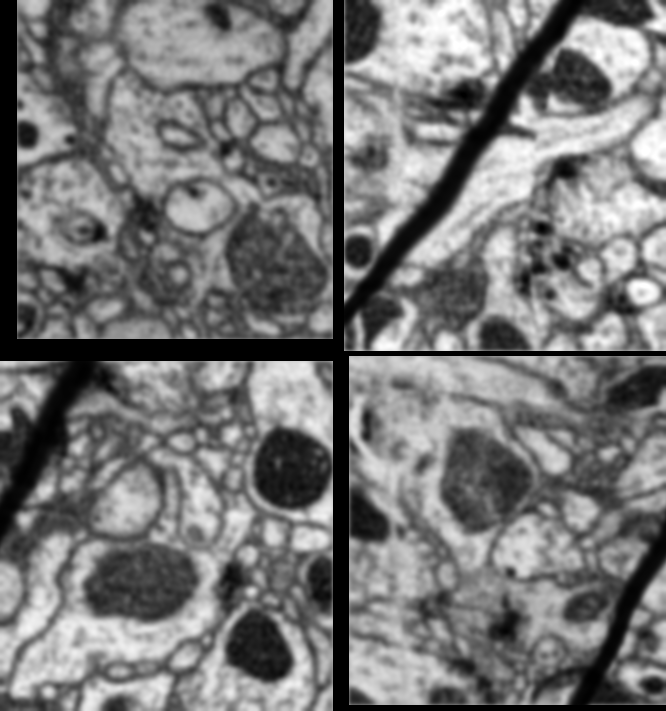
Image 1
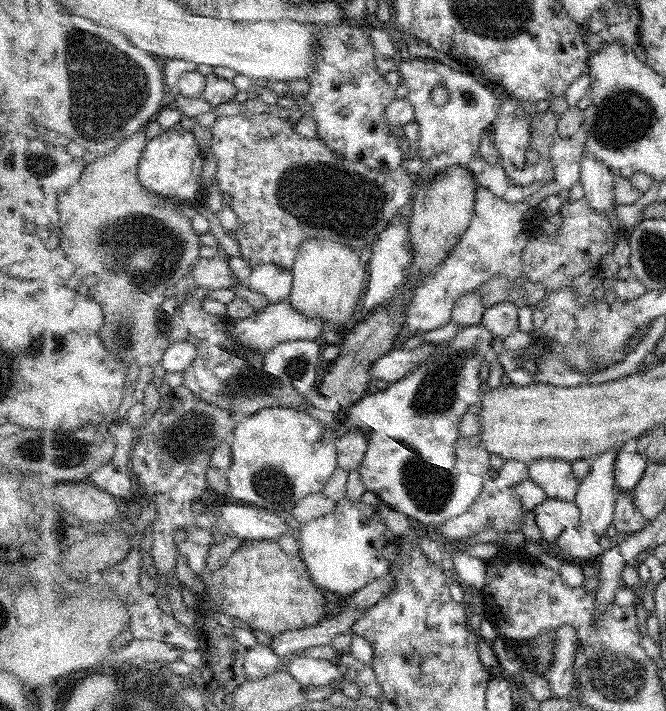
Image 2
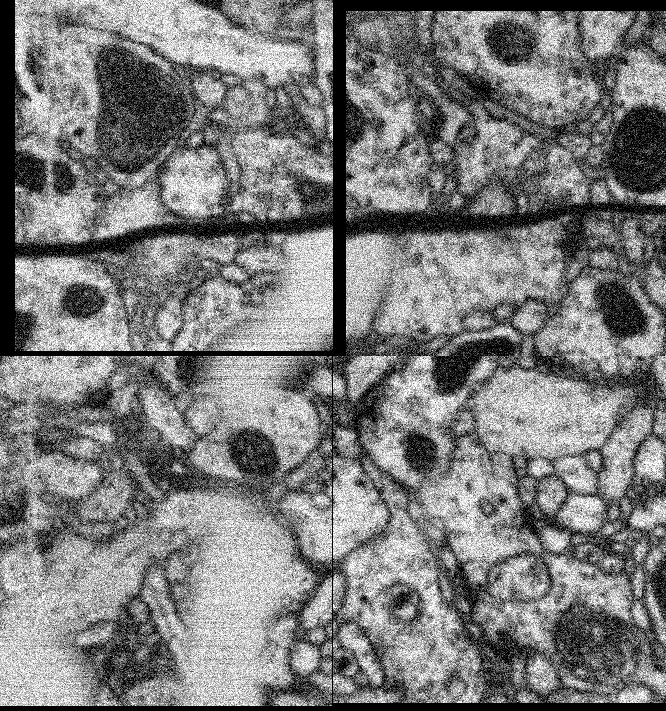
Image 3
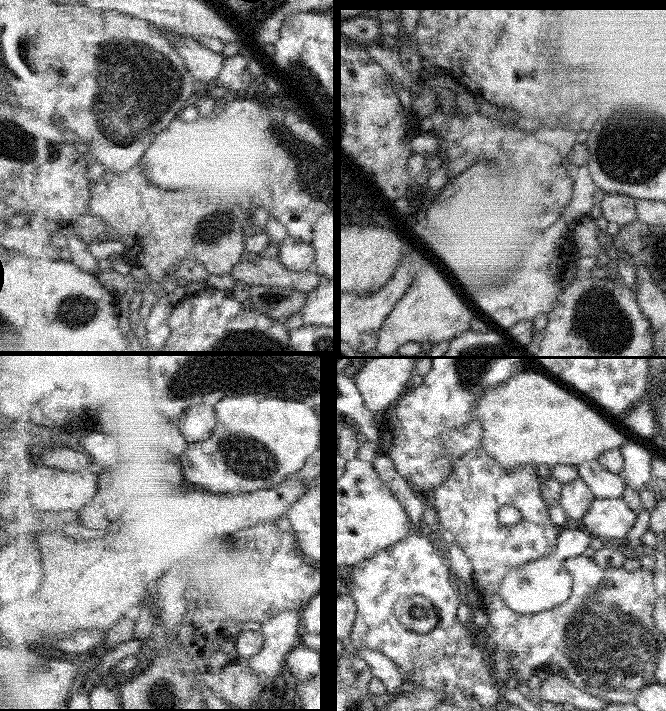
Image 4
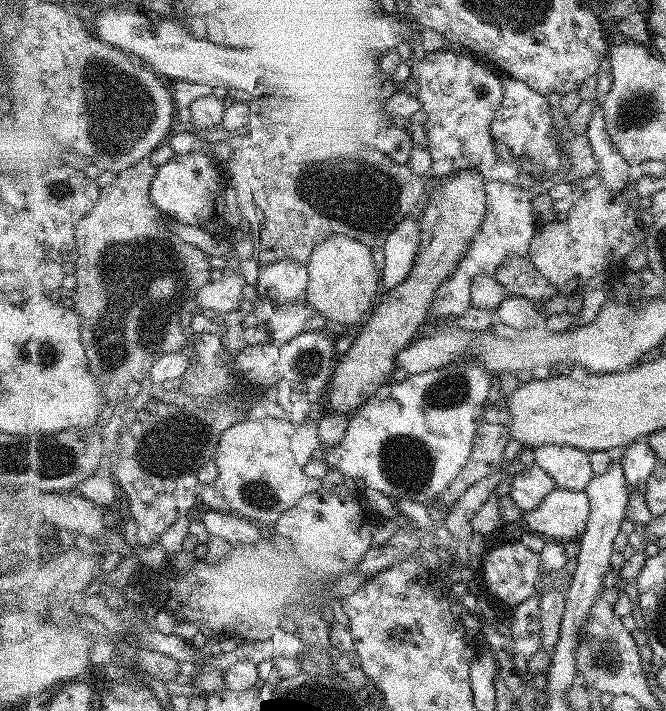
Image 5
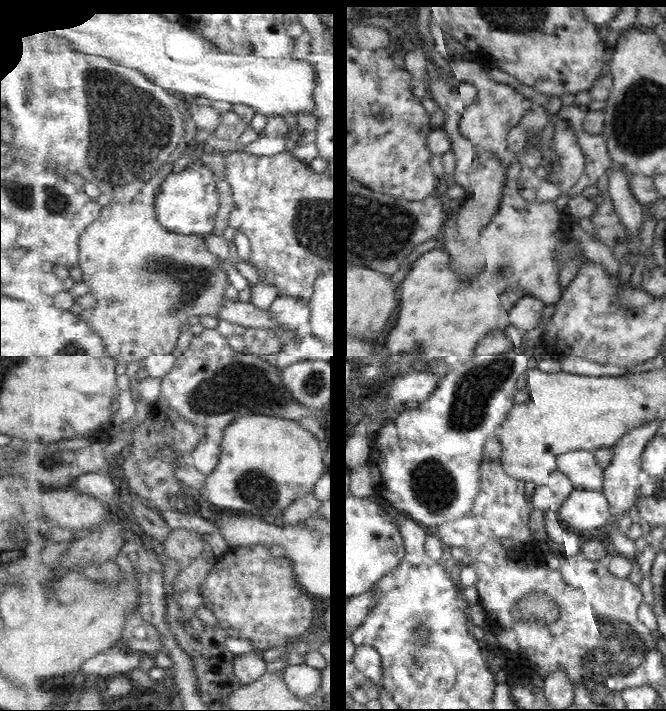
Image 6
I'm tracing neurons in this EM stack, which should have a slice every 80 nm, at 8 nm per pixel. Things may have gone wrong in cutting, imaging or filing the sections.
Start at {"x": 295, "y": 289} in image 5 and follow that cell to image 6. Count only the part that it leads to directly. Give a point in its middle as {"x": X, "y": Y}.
{"x": 290, "y": 312}

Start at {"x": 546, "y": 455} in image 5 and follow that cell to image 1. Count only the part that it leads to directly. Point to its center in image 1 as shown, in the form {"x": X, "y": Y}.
{"x": 268, "y": 109}

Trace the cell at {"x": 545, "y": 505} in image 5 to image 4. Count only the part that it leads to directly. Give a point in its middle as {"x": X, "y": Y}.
{"x": 614, "y": 519}

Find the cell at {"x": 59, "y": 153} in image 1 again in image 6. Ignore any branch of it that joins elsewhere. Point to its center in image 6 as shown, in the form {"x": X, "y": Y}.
{"x": 358, "y": 545}

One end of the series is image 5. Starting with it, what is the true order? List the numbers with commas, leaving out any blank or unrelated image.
5, 2, 6, 3, 4, 1

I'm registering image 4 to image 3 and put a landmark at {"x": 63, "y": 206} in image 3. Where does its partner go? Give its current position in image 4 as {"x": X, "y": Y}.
{"x": 55, "y": 180}

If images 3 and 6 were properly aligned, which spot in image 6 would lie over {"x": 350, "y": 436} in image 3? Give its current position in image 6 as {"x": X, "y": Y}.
{"x": 368, "y": 470}

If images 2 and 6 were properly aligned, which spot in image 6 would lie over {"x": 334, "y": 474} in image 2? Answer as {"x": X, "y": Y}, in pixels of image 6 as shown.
{"x": 319, "y": 481}

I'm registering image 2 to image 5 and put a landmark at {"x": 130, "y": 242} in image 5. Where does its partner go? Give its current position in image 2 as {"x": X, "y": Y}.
{"x": 115, "y": 218}

